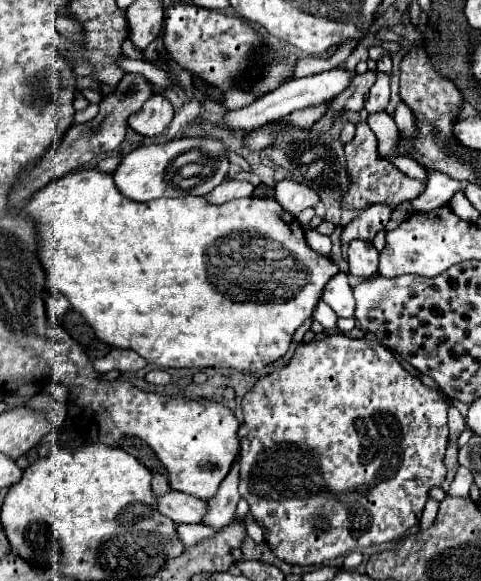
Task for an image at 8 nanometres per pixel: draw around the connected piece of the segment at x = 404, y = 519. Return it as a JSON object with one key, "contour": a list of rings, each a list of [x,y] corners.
{"contour":[[[343,333],[327,335],[325,339],[301,343],[289,361],[289,365],[261,377],[255,387],[245,395],[243,399],[243,415],[245,423],[239,427],[239,467],[241,467],[241,481],[239,481],[239,493],[249,503],[251,517],[259,523],[263,529],[265,543],[271,547],[277,559],[289,563],[289,565],[319,565],[323,561],[335,559],[339,555],[347,555],[351,551],[371,547],[377,543],[387,543],[403,533],[407,533],[421,517],[425,501],[429,497],[429,489],[437,487],[445,479],[445,445],[449,437],[447,429],[447,407],[449,403],[441,397],[437,389],[431,389],[423,385],[417,377],[409,375],[397,357],[383,347],[377,339],[349,339]]]}

